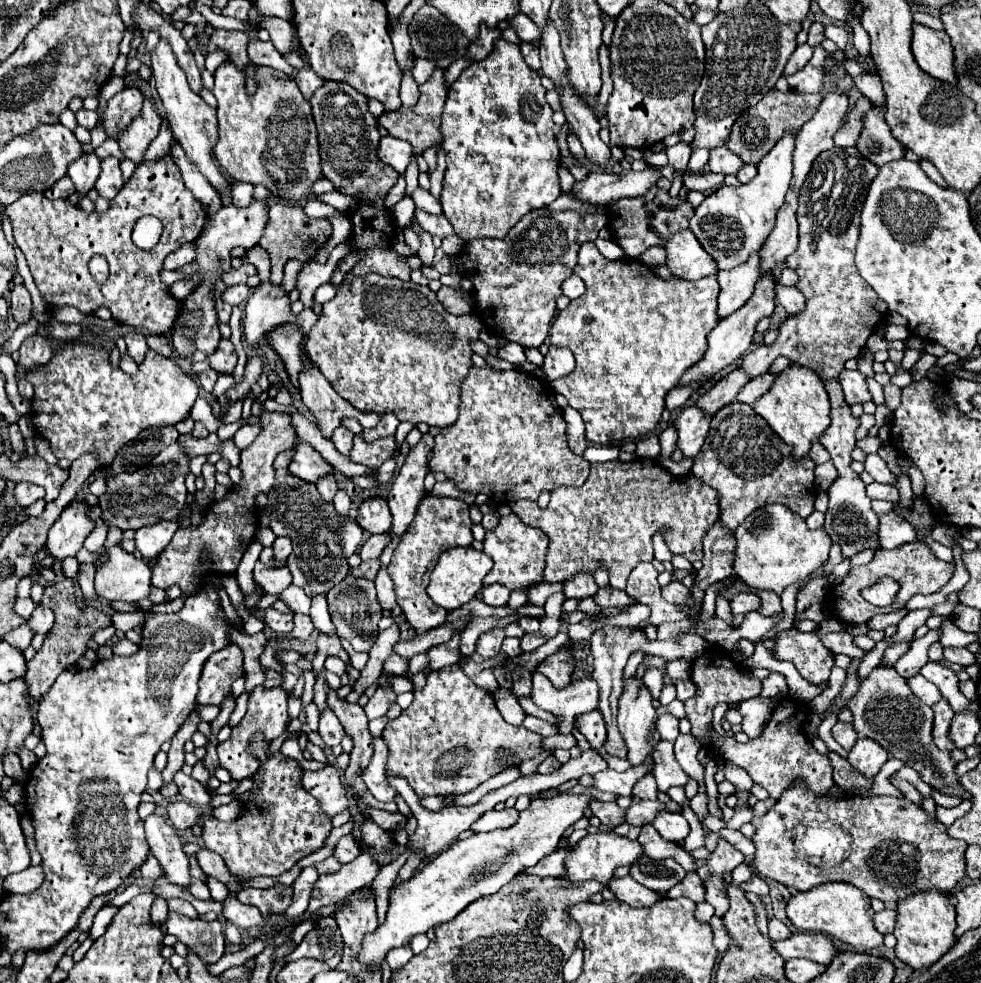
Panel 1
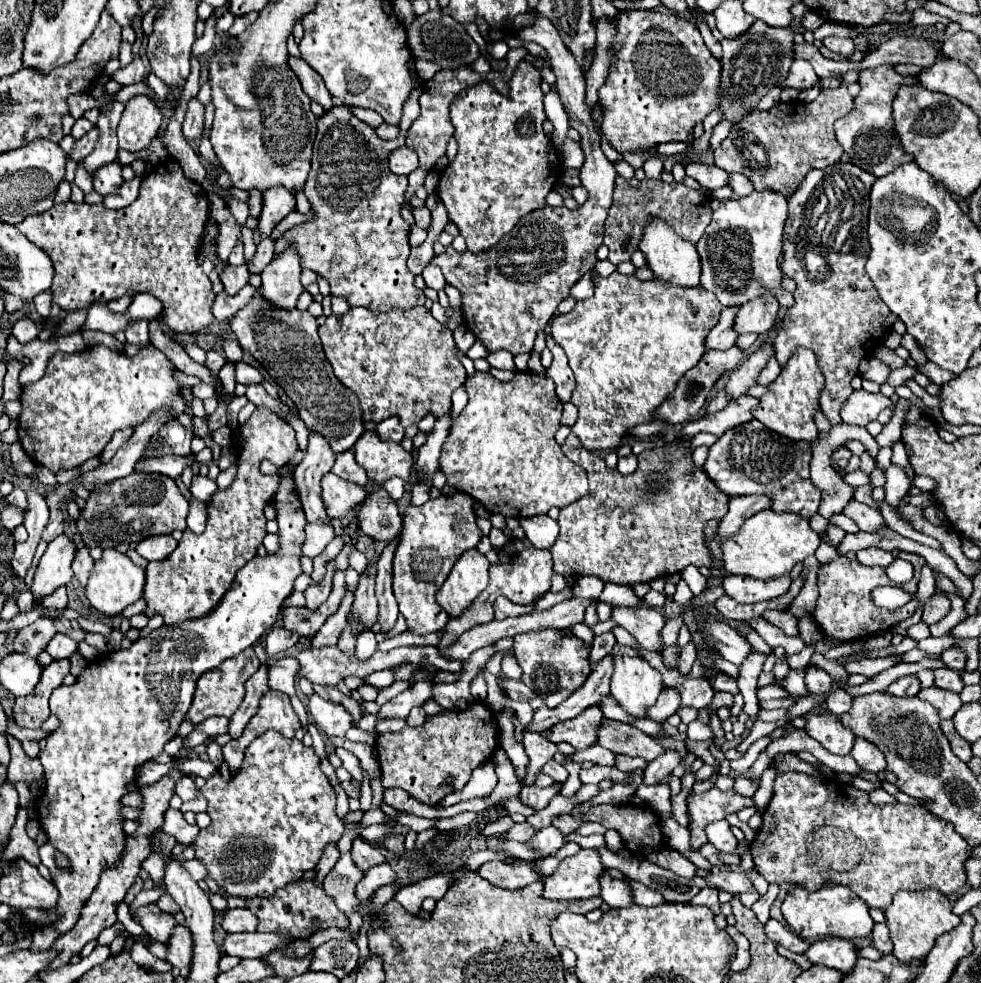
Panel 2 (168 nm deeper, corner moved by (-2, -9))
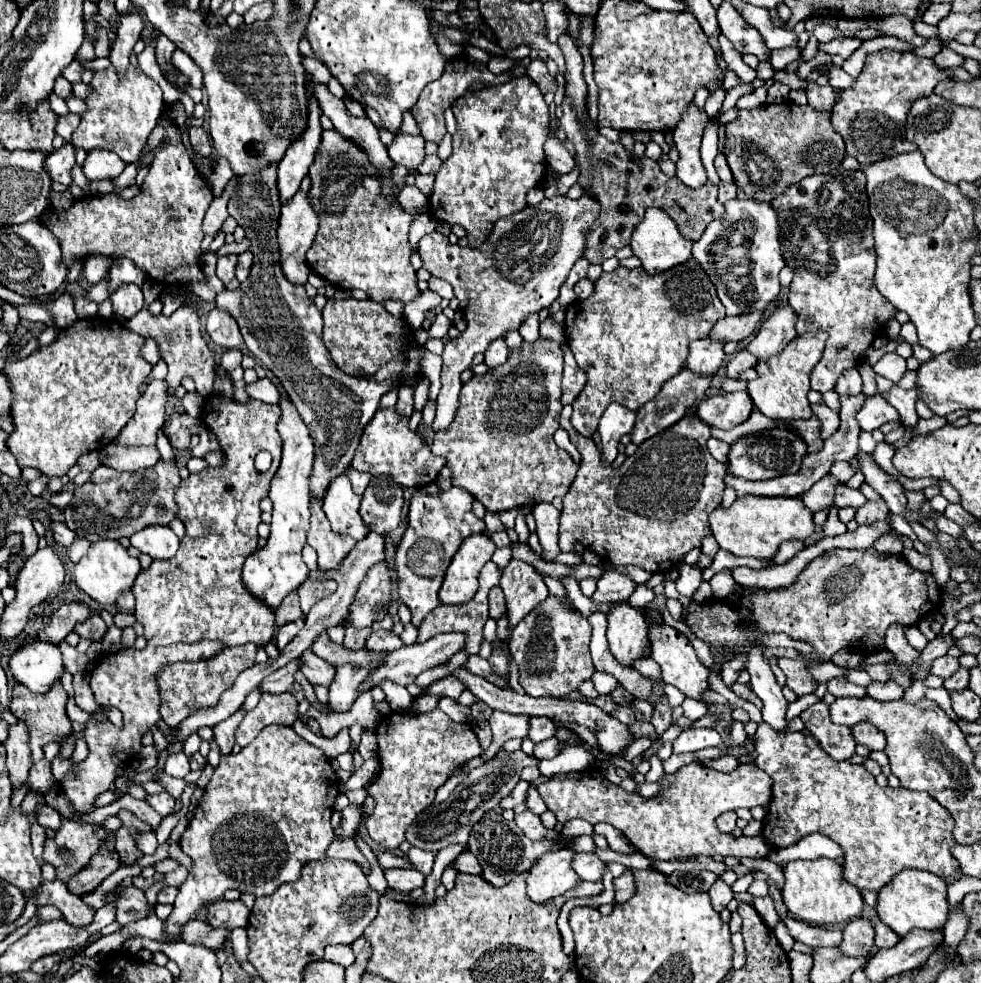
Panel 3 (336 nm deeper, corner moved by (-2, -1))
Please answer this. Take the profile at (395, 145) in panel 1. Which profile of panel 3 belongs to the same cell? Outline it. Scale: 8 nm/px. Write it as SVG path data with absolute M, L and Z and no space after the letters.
M397 134L393 144L387 148L387 152L395 164L405 166L407 170L415 170L425 158L423 146L425 146L425 140L421 136Z

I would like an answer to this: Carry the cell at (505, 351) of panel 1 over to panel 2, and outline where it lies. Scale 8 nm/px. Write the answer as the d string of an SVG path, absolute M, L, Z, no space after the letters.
M491 352L487 356L487 362L491 364L491 368L497 368L497 370L517 370L515 364L513 364L513 354L511 352Z

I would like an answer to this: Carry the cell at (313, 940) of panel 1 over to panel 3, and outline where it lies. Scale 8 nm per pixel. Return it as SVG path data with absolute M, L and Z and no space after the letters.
M339 944L339 946L327 946L325 950L325 960L331 960L335 964L341 964L341 966L351 966L355 962L355 954L351 950L349 944Z

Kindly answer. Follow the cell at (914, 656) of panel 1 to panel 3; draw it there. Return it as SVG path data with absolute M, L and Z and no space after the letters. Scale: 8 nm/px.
M887 680L887 682L871 682L867 686L867 694L871 698L881 700L881 702L899 700L899 698L903 698L903 688L901 686L895 686L891 680Z

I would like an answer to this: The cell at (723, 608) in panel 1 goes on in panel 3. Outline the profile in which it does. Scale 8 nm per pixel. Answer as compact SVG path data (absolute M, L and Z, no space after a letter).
M763 720L759 722L759 728L753 738L753 748L757 752L755 762L773 778L773 796L763 818L763 838L765 842L769 842L773 850L793 846L803 836L809 836L813 832L825 834L843 848L843 878L859 890L871 890L875 894L905 868L927 870L941 878L959 872L959 862L951 856L951 846L957 844L953 838L955 822L951 814L927 792L911 792L905 788L881 788L861 764L851 764L849 760L835 762L831 756L823 752L815 738L807 738L799 732L775 734L775 730L771 730L771 726L767 726L767 722Z

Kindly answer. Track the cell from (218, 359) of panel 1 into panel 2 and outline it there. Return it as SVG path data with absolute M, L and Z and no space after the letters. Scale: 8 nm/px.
M221 338L221 346L223 346L223 352L225 352L225 358L229 362L239 362L243 358L243 350L239 346L237 340L231 340L231 338Z

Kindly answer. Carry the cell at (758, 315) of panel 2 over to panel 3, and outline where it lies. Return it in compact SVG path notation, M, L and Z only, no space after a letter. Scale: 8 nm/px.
M755 312L755 314L741 314L741 316L727 316L723 320L719 320L713 330L711 330L711 338L713 340L745 340L747 336L751 336L757 328L757 324L763 320L763 312Z

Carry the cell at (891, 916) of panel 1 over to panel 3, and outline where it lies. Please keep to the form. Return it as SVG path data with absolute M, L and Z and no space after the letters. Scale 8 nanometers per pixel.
M875 920L875 946L877 948L893 948L899 942L899 936L885 926L881 920Z

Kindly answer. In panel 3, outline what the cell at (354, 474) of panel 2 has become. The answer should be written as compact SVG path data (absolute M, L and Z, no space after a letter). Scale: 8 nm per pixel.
M351 466L345 470L345 476L351 480L351 486L353 486L355 494L363 494L365 488L367 488L367 484L369 484L369 480L371 480L371 474L367 474L367 472L355 472Z

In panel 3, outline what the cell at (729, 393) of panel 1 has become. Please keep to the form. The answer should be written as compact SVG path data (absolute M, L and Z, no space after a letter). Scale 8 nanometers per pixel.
M789 306L777 308L745 346L757 360L767 360L779 354L795 338L795 312Z

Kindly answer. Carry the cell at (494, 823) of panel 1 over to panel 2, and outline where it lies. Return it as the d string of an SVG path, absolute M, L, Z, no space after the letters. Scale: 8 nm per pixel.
M527 822L515 824L515 826L507 832L507 838L509 838L509 840L517 840L517 842L527 842L527 840L531 840L533 836L535 836L535 828L533 828L531 824L527 824Z

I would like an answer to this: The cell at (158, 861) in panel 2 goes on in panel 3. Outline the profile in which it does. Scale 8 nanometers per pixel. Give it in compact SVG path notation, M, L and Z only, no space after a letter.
M143 832L143 834L139 834L139 838L135 838L137 840L137 846L141 848L141 852L143 854L155 854L155 850L157 850L157 838L155 838L155 832Z

